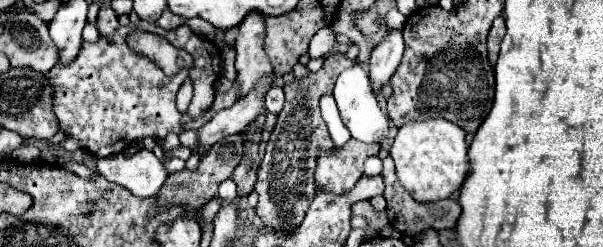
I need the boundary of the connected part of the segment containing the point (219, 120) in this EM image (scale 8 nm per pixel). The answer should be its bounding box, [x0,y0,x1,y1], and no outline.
[186,76,274,170]

